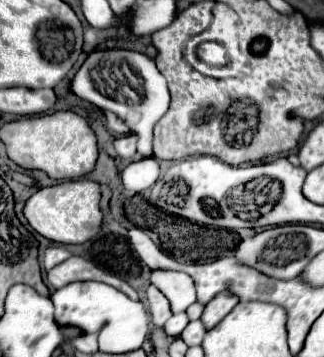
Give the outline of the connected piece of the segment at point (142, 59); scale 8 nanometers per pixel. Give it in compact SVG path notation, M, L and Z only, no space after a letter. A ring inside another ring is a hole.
M91 52L85 62L81 64L79 72L75 74L71 82L73 94L79 98L95 104L101 110L113 112L119 116L129 130L139 136L137 140L137 152L143 156L151 156L151 138L153 138L153 126L159 122L159 118L169 108L169 90L167 80L157 70L155 60L141 52ZM113 64L119 68L119 74L113 76ZM123 66L127 66L137 78L127 78L123 74Z

